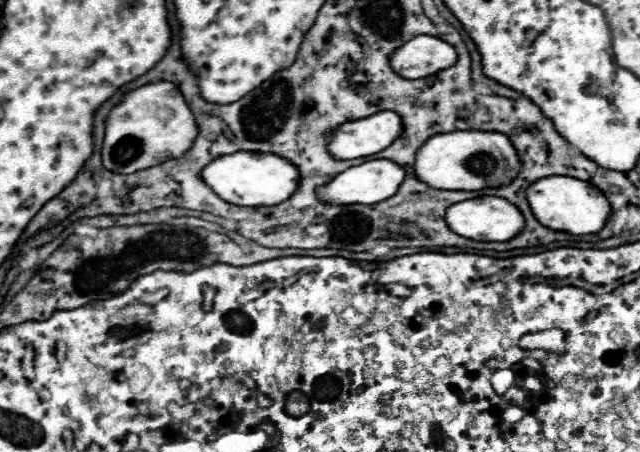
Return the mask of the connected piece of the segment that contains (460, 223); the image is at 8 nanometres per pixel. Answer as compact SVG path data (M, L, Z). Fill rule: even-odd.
M484 195L484 197L474 197L474 199L454 203L446 209L444 219L454 233L474 241L510 241L524 229L524 217L518 211L518 207L494 195Z

